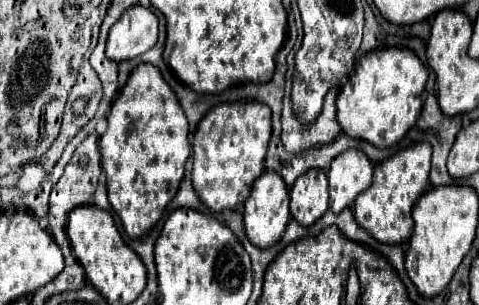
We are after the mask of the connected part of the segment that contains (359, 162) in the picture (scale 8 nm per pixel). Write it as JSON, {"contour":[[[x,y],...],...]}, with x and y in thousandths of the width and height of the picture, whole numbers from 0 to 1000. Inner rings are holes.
{"contour":[[[735,485],[701,511],[685,557],[689,689],[706,702],[718,682],[731,682],[743,643],[777,603],[777,557],[781,538],[752,492]]]}

